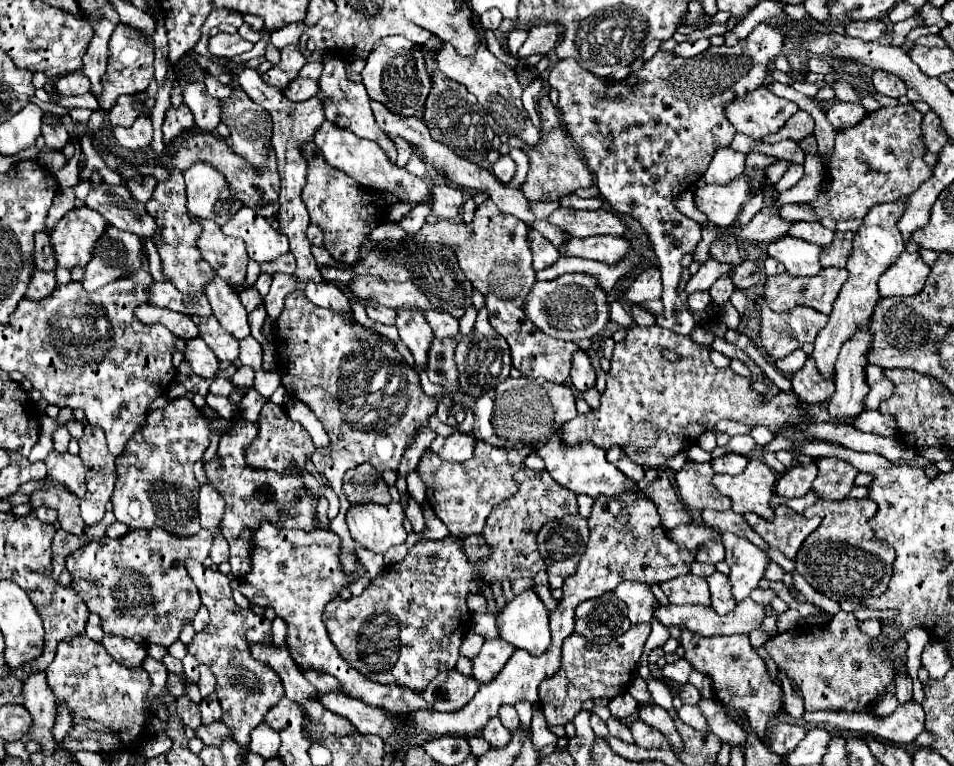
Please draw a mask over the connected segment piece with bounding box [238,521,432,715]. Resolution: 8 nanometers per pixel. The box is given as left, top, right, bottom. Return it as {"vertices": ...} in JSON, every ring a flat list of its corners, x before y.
{"vertices":[[264,521,262,527,254,533,254,553,252,553,252,571,240,579,240,593,256,605,270,607,276,617,280,617,288,625,286,647,300,671,324,671,340,681,344,693,348,697,370,703,370,707,384,707,384,711,392,711,392,715,408,715,408,711,432,711,420,695,408,691,408,687,380,685,370,681,352,669,336,651,332,641,328,639,326,627,322,623,322,613,326,603,338,597,340,589,348,587,352,579,340,571,338,551,340,537,332,531,290,531,278,529,272,523]]}

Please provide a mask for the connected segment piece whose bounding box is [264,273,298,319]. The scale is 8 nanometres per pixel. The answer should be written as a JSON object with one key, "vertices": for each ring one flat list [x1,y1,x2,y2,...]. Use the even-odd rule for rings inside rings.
{"vertices":[[276,273,270,293,264,297,264,307,266,307,266,317,276,319,280,315,280,303,284,301,286,295,298,289,298,279,294,275,286,273]]}

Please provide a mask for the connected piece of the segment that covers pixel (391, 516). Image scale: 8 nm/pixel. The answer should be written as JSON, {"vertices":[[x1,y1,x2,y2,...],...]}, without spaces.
{"vertices":[[398,501,390,505,360,503,352,505,346,513,346,523,354,541,374,553,386,553,390,547,406,541,406,529,402,525,404,509]]}

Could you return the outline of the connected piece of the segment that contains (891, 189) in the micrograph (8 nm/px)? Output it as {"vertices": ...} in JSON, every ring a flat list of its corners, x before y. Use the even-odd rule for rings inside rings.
{"vertices":[[908,103,878,109,868,113,852,129,838,131,834,153,826,167,830,187,808,203,814,215,818,219,830,217,834,221,850,217,862,219,874,205,906,201,932,175,932,169,924,161,926,147,920,139,920,123,922,115]]}

